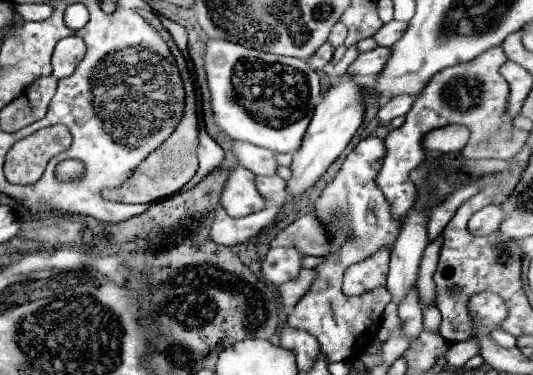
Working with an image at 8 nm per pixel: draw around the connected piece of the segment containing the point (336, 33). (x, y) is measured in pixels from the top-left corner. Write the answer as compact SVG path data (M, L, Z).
M338 21L338 23L334 25L328 41L330 41L332 47L340 47L340 45L344 45L344 39L346 39L346 27L344 27L342 21Z

